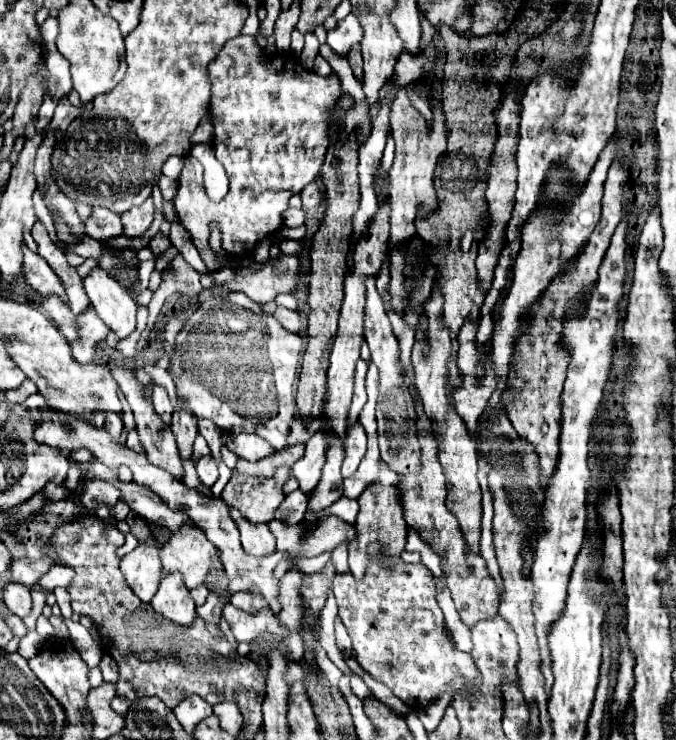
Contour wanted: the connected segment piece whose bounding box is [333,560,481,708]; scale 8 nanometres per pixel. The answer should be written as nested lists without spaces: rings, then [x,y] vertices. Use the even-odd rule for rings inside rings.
[[[375,560],[375,564],[369,566],[363,582],[357,582],[351,574],[335,574],[333,594],[339,604],[339,618],[343,620],[353,640],[353,650],[357,652],[359,666],[365,672],[373,674],[373,678],[377,678],[379,682],[385,682],[395,696],[405,700],[405,704],[409,704],[411,708],[429,706],[439,696],[439,692],[457,676],[463,678],[463,688],[459,690],[459,694],[465,692],[473,696],[475,692],[479,692],[481,672],[471,654],[461,652],[453,646],[443,622],[443,612],[435,598],[433,576],[423,564],[407,564],[403,560]]]

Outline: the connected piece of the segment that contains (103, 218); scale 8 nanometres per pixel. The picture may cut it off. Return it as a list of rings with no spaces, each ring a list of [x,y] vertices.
[[[93,206],[91,216],[83,224],[85,224],[87,234],[95,240],[109,240],[123,234],[123,224],[121,224],[119,214],[103,206]]]

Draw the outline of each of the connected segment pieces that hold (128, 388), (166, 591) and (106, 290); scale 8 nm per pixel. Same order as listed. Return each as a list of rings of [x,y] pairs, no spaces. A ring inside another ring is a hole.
[[[109,362],[109,370],[111,370],[111,374],[115,376],[119,388],[123,390],[123,394],[125,394],[125,398],[127,398],[127,402],[129,402],[129,408],[131,408],[133,414],[135,414],[139,438],[141,438],[141,444],[145,446],[147,458],[151,460],[151,464],[165,468],[165,470],[171,472],[177,480],[181,480],[183,468],[181,468],[181,458],[179,458],[179,450],[177,450],[177,444],[175,444],[175,434],[171,432],[169,426],[165,426],[165,424],[161,422],[161,416],[157,416],[157,412],[153,410],[153,404],[151,404],[151,400],[149,400],[147,394],[145,394],[145,386],[137,380],[135,368],[117,366],[115,362]]]
[[[167,572],[161,578],[157,594],[151,600],[155,612],[163,614],[171,622],[191,624],[195,614],[195,602],[189,596],[189,590],[183,584],[183,576],[179,572]]]
[[[93,268],[83,278],[89,302],[97,310],[97,316],[119,336],[125,338],[135,330],[135,300],[127,288],[123,288],[103,268]]]

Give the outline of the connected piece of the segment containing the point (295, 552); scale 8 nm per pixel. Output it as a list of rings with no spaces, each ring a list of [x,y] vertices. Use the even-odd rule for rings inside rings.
[[[325,516],[323,524],[319,524],[312,534],[307,534],[301,523],[285,526],[272,520],[268,525],[276,538],[276,550],[287,550],[291,558],[313,558],[323,552],[331,552],[341,542],[349,540],[349,524],[337,516]]]

